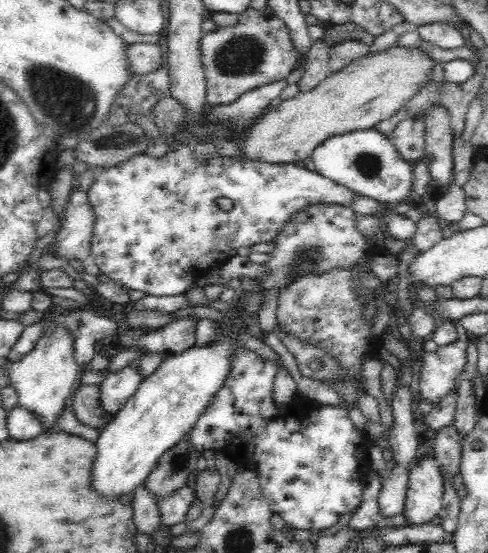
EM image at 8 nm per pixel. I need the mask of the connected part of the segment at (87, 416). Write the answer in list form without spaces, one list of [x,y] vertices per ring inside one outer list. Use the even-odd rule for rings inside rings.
[[[80,387],[74,391],[72,406],[76,419],[93,428],[100,428],[111,422],[112,416],[98,405],[98,387]]]

